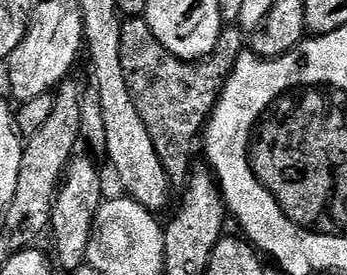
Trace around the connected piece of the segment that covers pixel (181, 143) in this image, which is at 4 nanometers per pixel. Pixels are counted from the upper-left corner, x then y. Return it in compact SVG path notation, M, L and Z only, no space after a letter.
M130 16L121 23L121 27L122 70L126 73L126 81L131 88L131 97L134 99L135 106L139 109L141 119L147 125L147 130L153 139L157 155L167 172L168 182L172 186L179 185L186 179L187 172L191 169L191 148L195 145L195 136L198 133L200 136L204 132L205 120L210 117L228 74L234 69L235 63L244 52L245 35L243 37L239 30L228 26L224 28L214 51L209 56L203 57L197 62L182 62L156 40L152 35L146 18Z

